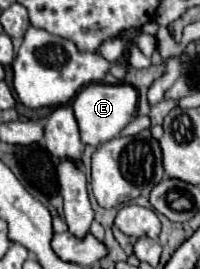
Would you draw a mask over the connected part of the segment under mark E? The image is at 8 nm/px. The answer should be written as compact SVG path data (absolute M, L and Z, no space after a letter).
M90 83L72 101L72 109L76 115L76 121L80 125L80 137L84 145L98 147L110 139L114 139L136 115L136 103L138 93L132 85L120 83L120 85L104 85L104 83Z

